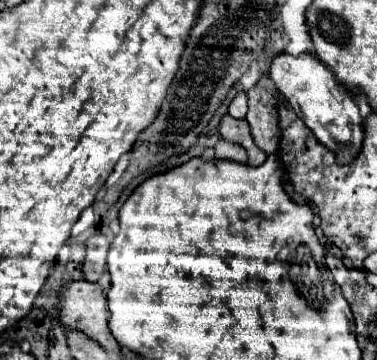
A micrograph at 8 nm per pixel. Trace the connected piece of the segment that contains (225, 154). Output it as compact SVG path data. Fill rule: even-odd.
M220 138L214 150L216 150L216 158L220 160L234 160L234 162L246 164L246 150L242 150L238 144L230 144L228 140Z

